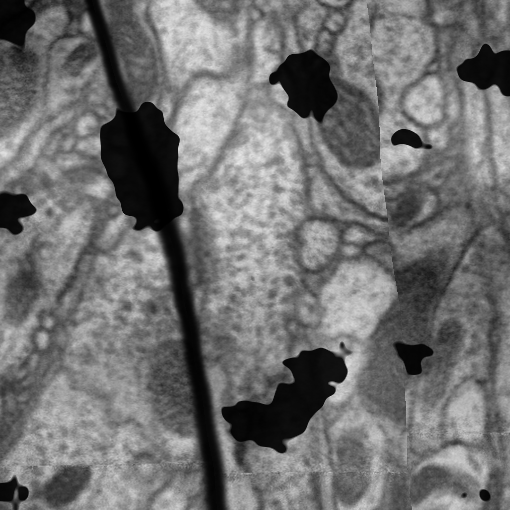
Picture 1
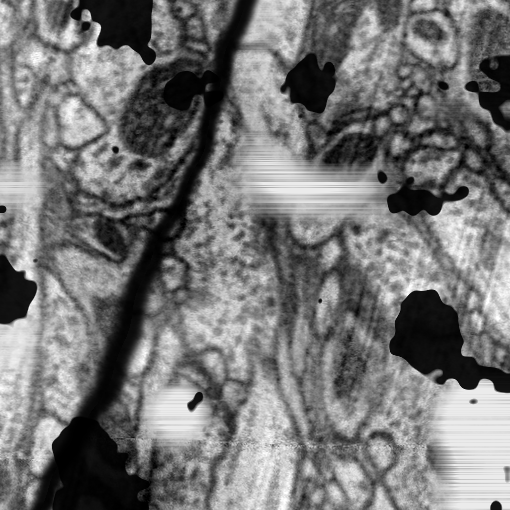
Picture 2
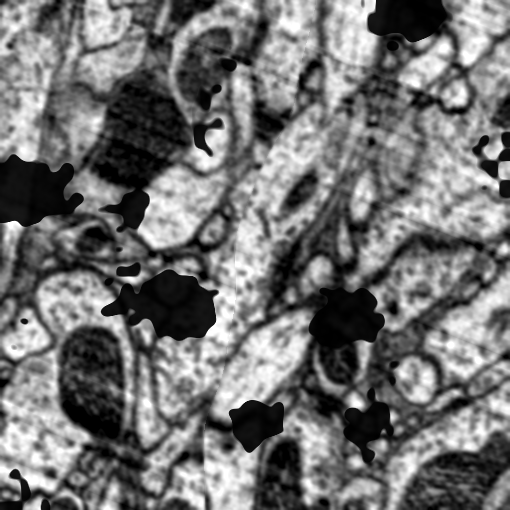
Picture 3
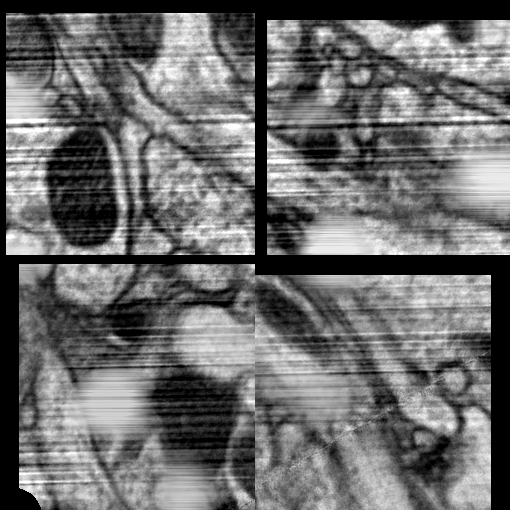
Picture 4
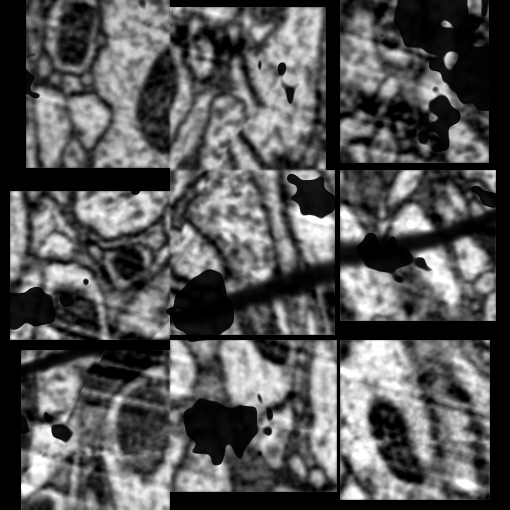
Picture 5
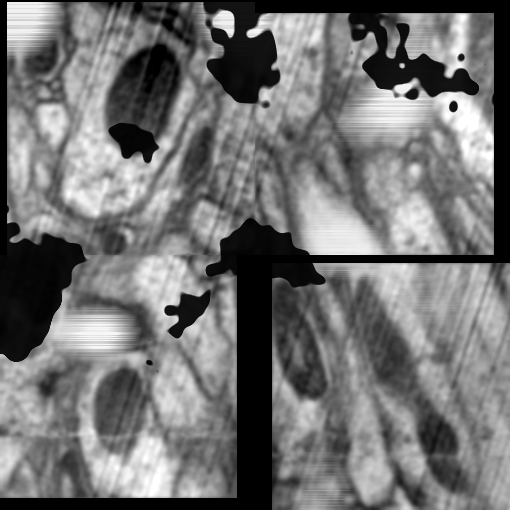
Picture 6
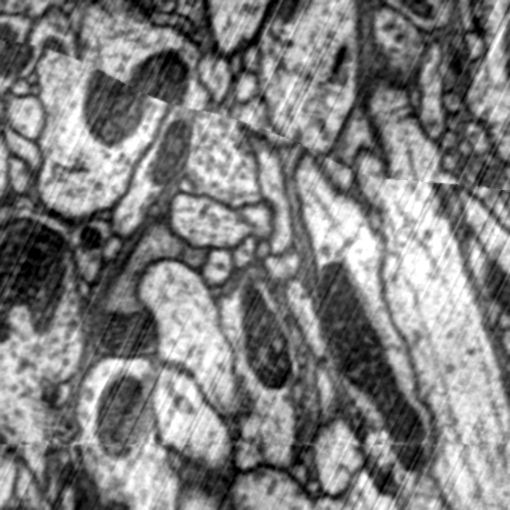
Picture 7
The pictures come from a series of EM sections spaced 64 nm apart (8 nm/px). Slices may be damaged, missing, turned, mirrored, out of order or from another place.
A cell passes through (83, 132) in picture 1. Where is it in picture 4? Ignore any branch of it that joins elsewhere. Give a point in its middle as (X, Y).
(360, 77)

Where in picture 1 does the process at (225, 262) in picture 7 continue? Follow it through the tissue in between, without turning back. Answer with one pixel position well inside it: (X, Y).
(307, 305)

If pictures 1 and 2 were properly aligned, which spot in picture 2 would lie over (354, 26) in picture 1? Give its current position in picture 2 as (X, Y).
(161, 11)

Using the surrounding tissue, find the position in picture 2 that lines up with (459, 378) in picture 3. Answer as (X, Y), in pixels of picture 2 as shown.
(476, 184)

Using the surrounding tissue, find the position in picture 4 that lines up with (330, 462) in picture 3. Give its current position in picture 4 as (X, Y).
(294, 41)

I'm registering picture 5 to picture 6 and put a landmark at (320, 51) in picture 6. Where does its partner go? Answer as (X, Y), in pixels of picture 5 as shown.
(315, 68)

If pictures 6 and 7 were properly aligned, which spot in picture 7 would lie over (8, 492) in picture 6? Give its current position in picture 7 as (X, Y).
(10, 500)

